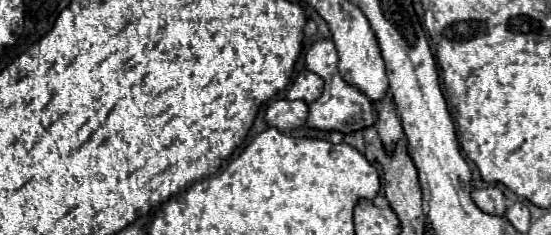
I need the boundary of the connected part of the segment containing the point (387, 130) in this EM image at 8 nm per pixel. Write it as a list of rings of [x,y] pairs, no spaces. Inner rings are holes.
[[[384,99],[380,103],[376,103],[376,111],[378,111],[378,135],[384,143],[384,149],[388,155],[394,155],[394,149],[398,145],[400,139],[404,139],[404,131],[402,131],[402,123],[394,111],[394,105],[390,103],[390,99]]]

